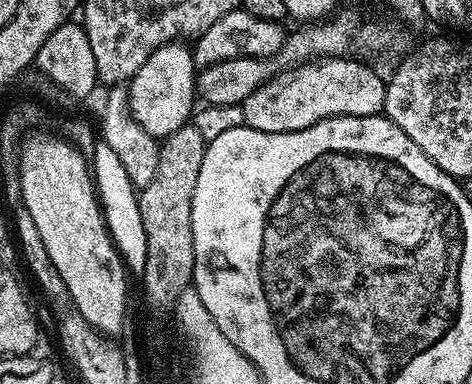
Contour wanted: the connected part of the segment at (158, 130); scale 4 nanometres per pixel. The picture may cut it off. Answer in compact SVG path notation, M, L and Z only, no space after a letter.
M175 40L165 42L163 46L156 48L156 52L152 52L152 56L148 56L144 64L140 64L140 68L128 82L130 114L140 124L140 128L144 128L144 132L148 132L155 140L167 138L169 134L176 132L176 128L187 125L191 121L190 113L194 110L194 98L196 102L196 67L194 51L184 43L185 41Z

